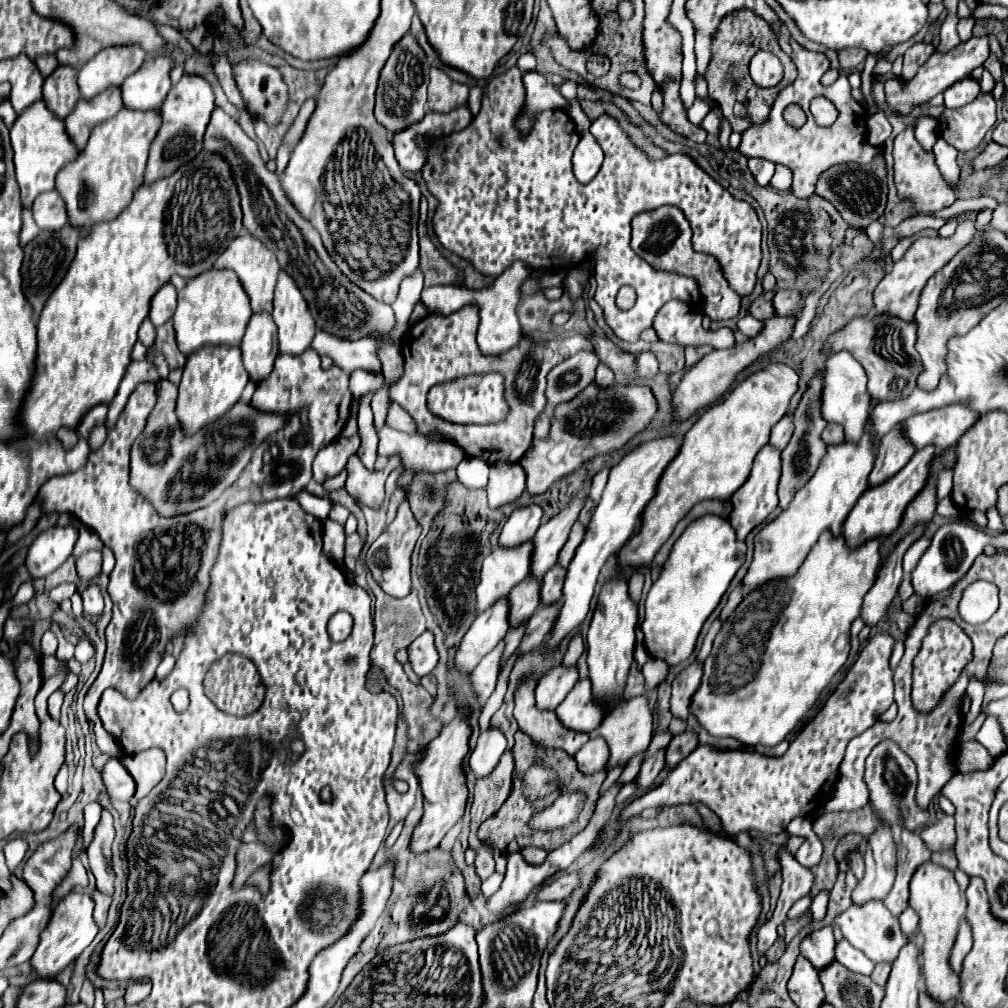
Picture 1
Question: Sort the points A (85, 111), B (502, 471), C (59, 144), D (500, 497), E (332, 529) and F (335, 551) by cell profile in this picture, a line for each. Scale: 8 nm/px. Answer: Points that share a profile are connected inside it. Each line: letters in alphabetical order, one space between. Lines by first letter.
A
B D
C
E F

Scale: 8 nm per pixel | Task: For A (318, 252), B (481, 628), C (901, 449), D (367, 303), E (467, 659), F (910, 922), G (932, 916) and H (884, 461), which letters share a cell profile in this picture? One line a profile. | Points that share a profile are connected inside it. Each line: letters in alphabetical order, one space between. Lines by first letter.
A D
B E
C H
F
G

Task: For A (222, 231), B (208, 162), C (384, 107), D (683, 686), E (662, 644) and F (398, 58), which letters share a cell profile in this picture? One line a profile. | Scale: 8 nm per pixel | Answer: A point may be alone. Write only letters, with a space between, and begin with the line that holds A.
A B
C F
D
E

